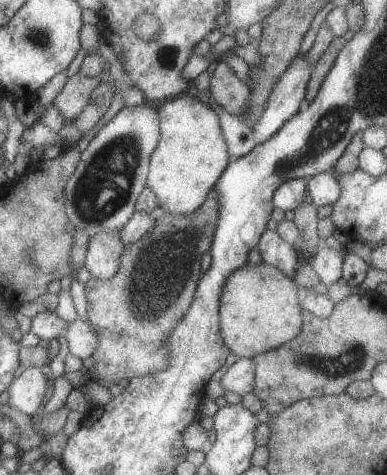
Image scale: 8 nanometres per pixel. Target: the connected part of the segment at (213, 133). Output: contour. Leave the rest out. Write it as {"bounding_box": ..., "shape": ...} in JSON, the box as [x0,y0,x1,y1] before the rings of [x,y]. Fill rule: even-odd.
{"bounding_box":[145,93,230,216],"shape":[[[187,93],[162,102],[156,106],[156,111],[159,122],[159,139],[149,158],[149,171],[145,187],[149,188],[155,196],[160,213],[178,216],[190,214],[205,201],[206,195],[214,188],[214,183],[230,161],[219,122],[211,105],[202,104],[198,95],[188,97]]]}

